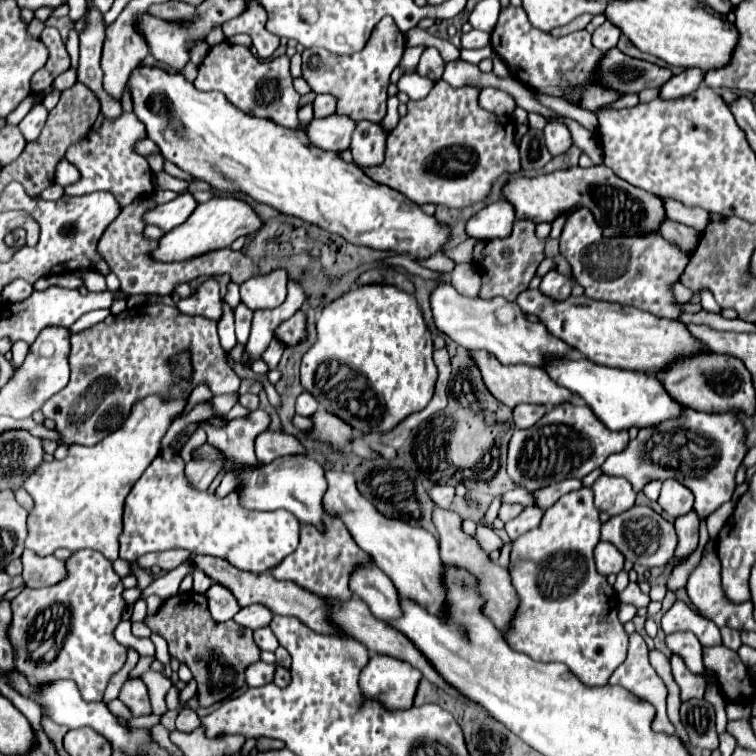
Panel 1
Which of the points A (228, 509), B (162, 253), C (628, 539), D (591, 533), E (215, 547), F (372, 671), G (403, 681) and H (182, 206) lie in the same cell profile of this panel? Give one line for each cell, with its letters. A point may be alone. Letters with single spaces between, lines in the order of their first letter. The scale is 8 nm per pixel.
A E
B
C
D
F G
H

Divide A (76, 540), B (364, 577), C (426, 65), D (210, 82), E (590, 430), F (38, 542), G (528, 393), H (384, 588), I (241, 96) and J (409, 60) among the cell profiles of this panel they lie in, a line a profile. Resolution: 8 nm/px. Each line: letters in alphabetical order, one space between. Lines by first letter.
A F
B H
C
D I
E
G
J

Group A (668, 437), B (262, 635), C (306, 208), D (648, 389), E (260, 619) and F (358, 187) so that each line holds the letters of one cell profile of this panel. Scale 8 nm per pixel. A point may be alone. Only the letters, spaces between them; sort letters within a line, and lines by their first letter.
A
B
C F
D
E

